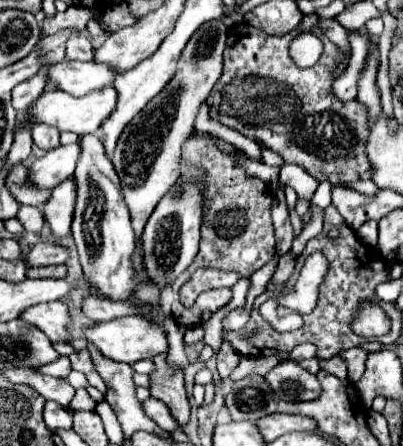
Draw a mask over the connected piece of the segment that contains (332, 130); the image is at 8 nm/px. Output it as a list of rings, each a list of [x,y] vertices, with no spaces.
[[[247,24],[231,26],[227,36],[223,74],[213,86],[207,104],[211,118],[239,130],[247,138],[261,140],[271,150],[279,152],[285,162],[301,166],[319,182],[327,180],[335,186],[349,186],[357,180],[367,180],[373,176],[373,166],[369,166],[365,156],[365,142],[369,138],[369,114],[365,114],[365,106],[361,106],[357,98],[351,102],[343,102],[333,94],[333,68],[343,56],[341,50],[325,36],[321,40],[325,42],[325,48],[319,62],[311,68],[299,68],[289,56],[291,34],[267,36],[265,32]]]

